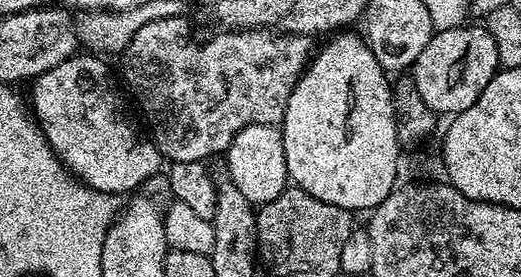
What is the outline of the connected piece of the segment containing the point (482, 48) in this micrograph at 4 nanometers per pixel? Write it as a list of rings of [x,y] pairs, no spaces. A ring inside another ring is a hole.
[[[464,24],[452,30],[435,32],[415,63],[409,70],[409,76],[417,84],[425,104],[436,116],[454,116],[465,112],[485,92],[489,80],[500,69],[497,56],[497,44],[487,31],[486,25]]]

